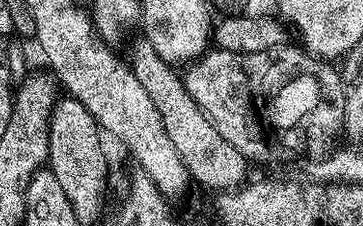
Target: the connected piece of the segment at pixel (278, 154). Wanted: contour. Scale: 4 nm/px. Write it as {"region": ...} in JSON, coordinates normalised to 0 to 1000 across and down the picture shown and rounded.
{"region":[[[780,195],[758,212],[736,212],[725,230],[691,230],[661,239],[658,230],[625,230],[595,212],[579,217],[551,257],[518,279],[504,310],[504,350],[515,407],[526,416],[526,442],[592,549],[603,602],[625,619],[689,721],[697,717],[788,717],[804,721],[807,619],[802,611],[769,611],[774,549],[752,540],[747,487],[741,487],[741,434],[730,407],[730,372],[741,372],[741,327],[758,327],[758,292],[774,292],[763,265],[780,257]]]}

